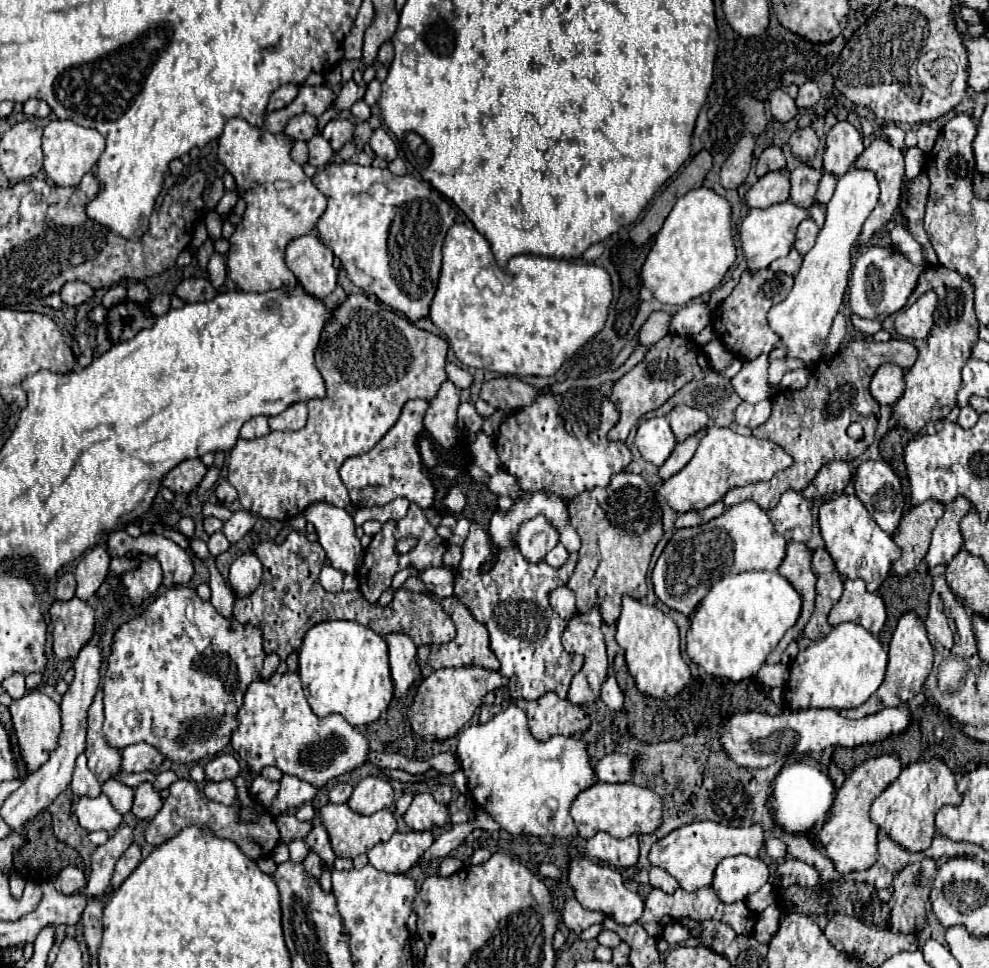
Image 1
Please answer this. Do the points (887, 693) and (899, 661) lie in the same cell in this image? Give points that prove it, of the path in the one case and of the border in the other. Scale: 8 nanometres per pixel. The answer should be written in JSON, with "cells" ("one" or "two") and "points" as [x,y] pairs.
{"cells":"one","points":[[893,677]]}

